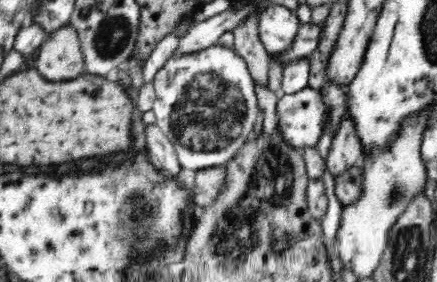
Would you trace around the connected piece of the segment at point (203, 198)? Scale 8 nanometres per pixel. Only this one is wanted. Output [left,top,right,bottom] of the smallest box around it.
[190,167,225,211]

